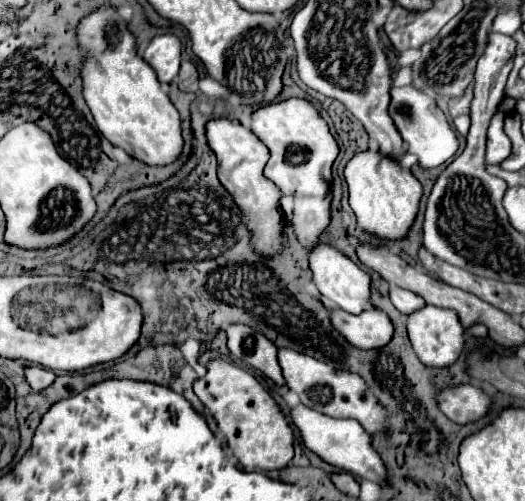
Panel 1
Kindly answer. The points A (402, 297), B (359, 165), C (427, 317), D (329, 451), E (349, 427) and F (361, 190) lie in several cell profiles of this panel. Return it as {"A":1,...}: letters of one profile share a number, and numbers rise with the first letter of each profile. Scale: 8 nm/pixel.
{"A":1,"B":2,"C":3,"D":4,"E":4,"F":2}

